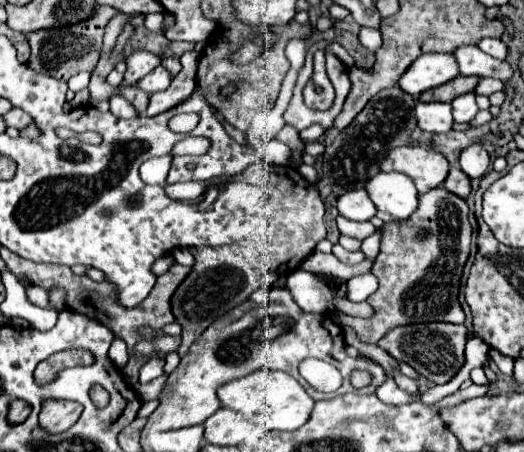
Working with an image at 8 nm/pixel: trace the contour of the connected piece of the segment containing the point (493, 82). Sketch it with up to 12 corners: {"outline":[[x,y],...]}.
{"outline":[[481,79],[475,87],[477,95],[491,95],[503,89],[497,79]]}

